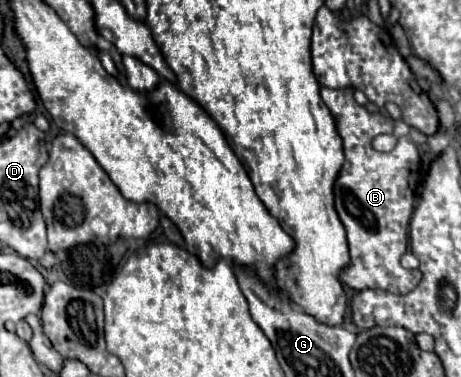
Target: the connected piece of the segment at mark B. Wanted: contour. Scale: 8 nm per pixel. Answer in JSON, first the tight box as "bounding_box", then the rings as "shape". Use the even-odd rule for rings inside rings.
{"bounding_box":[321,89,421,295],"shape":[[[321,89],[321,97],[329,111],[337,115],[337,129],[339,135],[343,137],[345,145],[345,163],[343,169],[335,181],[335,207],[341,215],[341,221],[347,229],[347,239],[349,239],[349,251],[351,251],[351,265],[341,273],[341,281],[349,285],[351,289],[385,289],[395,295],[407,295],[413,291],[419,281],[421,281],[421,271],[419,269],[405,269],[401,265],[401,255],[407,251],[409,221],[413,213],[417,195],[415,194],[420,181],[420,157],[416,145],[413,145],[407,137],[399,137],[397,145],[391,153],[379,153],[373,149],[371,141],[373,137],[381,133],[391,133],[393,131],[393,119],[385,115],[373,115],[365,107],[361,107],[353,95],[351,89]]]}

